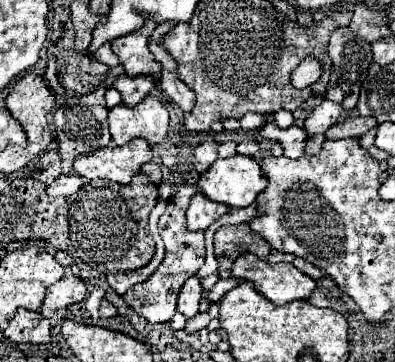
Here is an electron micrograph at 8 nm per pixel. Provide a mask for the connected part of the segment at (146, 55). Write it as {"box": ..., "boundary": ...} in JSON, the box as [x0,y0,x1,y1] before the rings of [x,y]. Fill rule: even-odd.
{"box":[112,19,162,81],"boundary":[[[146,19],[142,29],[112,41],[112,51],[120,57],[120,63],[124,65],[128,77],[150,75],[156,81],[160,81],[162,65],[154,59],[152,51],[148,49],[148,39],[150,39],[154,27],[156,27],[156,21]]]}

